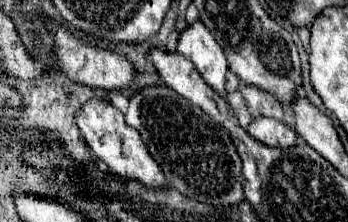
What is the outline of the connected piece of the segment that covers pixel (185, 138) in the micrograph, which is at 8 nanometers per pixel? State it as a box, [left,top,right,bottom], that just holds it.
[125,86,245,206]

